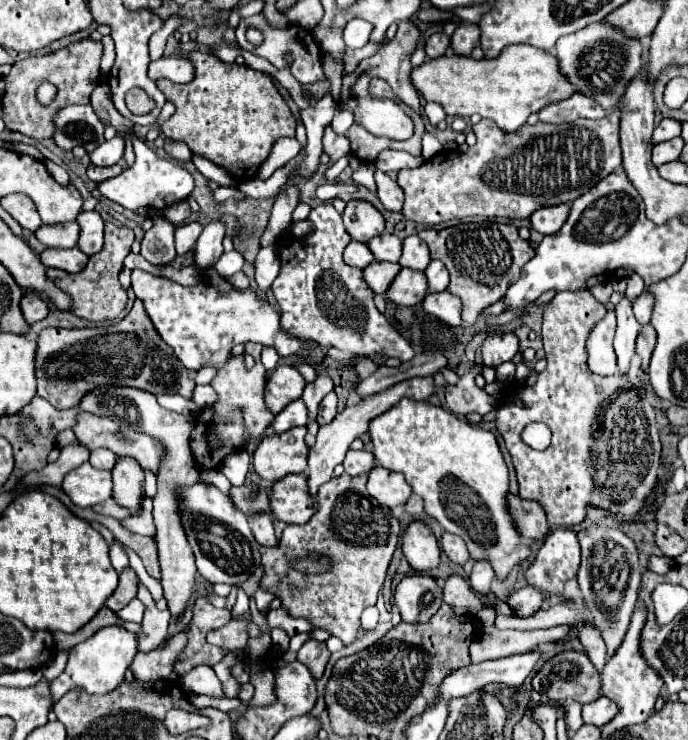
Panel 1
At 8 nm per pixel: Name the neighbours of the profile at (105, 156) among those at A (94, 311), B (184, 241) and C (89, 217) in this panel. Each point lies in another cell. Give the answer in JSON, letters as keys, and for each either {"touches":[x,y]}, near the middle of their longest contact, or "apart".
{"A":"apart","B":"apart","C":"apart"}

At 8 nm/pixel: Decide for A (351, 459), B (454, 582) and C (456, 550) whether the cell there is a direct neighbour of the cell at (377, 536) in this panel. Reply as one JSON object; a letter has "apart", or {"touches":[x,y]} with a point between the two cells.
{"A":{"touches":[354,475]},"B":"apart","C":"apart"}

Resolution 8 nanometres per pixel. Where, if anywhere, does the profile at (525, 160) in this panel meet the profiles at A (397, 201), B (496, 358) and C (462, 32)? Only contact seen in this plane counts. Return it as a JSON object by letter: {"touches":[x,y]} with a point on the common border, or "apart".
{"A":{"touches":[403,194]},"B":"apart","C":"apart"}

